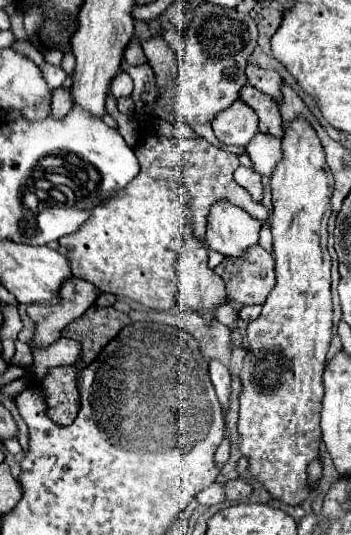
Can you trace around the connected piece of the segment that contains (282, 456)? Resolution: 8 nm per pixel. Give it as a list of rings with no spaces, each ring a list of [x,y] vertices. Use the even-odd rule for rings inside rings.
[[[297,118],[293,124],[287,126],[285,136],[283,136],[283,160],[277,164],[275,172],[271,174],[271,190],[273,190],[273,214],[271,214],[271,232],[273,232],[273,256],[275,256],[275,274],[277,274],[277,284],[275,288],[269,292],[267,302],[263,304],[263,312],[261,316],[251,322],[247,326],[247,338],[249,338],[249,350],[247,356],[243,360],[243,368],[241,368],[241,394],[239,394],[239,450],[241,454],[249,460],[249,474],[253,478],[257,478],[261,482],[261,486],[277,500],[289,504],[289,506],[299,506],[303,504],[311,490],[309,490],[309,464],[319,458],[319,444],[321,444],[321,428],[319,428],[319,418],[321,418],[321,406],[323,406],[323,372],[325,372],[325,356],[331,344],[331,336],[333,336],[333,302],[331,302],[331,256],[327,252],[327,220],[331,216],[331,206],[329,206],[329,198],[333,194],[333,176],[331,170],[327,168],[325,162],[325,154],[323,154],[323,146],[317,138],[317,134],[313,132],[313,128],[309,126],[309,122],[303,122],[301,118]]]

